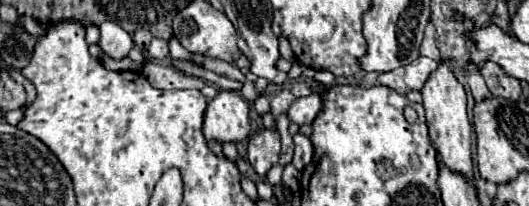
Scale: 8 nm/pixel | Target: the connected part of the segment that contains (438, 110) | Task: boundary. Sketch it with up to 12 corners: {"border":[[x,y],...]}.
{"border":[[452,59],[422,87],[438,157],[472,181],[466,91]]}

